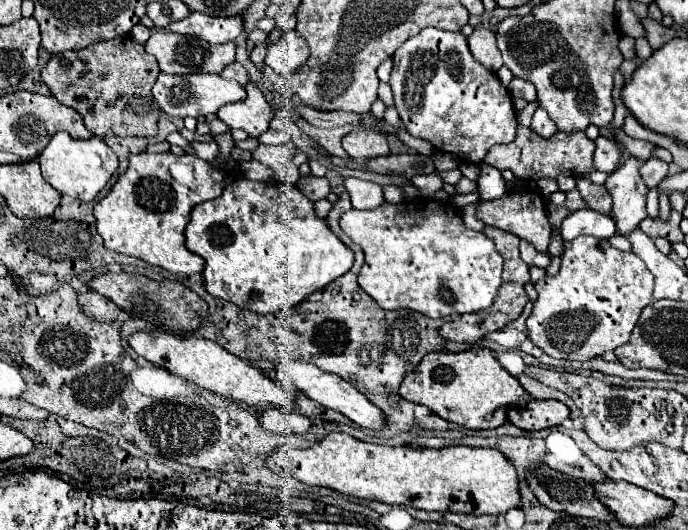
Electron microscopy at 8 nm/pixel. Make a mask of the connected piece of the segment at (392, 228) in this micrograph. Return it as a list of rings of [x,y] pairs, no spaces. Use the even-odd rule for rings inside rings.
[[[381,203],[375,209],[351,209],[341,215],[341,229],[361,245],[365,263],[359,271],[359,287],[371,295],[383,309],[411,309],[427,317],[449,317],[451,313],[475,313],[487,309],[501,285],[503,257],[499,257],[495,243],[485,233],[467,229],[463,219],[451,215],[447,209],[431,211],[415,203]]]

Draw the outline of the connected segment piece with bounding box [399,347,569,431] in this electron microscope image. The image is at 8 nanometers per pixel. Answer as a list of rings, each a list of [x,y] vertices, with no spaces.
[[[473,347],[461,353],[437,351],[427,353],[415,371],[407,373],[399,385],[399,395],[411,403],[429,407],[445,421],[453,421],[467,429],[495,429],[507,419],[525,431],[539,431],[559,425],[569,417],[569,409],[559,401],[531,399],[525,405],[525,391],[519,381],[509,375],[485,347]]]

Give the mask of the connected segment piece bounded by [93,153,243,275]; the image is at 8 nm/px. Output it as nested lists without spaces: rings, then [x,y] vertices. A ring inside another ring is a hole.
[[[139,153],[135,157],[129,157],[127,173],[123,173],[113,185],[113,189],[105,195],[105,199],[95,205],[93,213],[97,219],[97,231],[103,237],[105,247],[111,251],[143,259],[175,275],[201,273],[205,261],[185,247],[183,235],[189,223],[191,209],[197,203],[219,197],[225,185],[242,178],[242,172],[219,171],[197,155],[185,153],[177,157],[173,153]],[[175,163],[193,165],[191,185],[173,179],[171,167]]]

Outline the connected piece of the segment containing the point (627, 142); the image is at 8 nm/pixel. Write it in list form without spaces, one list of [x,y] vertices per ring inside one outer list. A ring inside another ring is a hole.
[[[619,129],[619,131],[615,133],[615,139],[621,141],[621,145],[623,145],[623,147],[633,155],[633,157],[643,159],[643,161],[647,161],[647,159],[651,157],[653,149],[655,149],[655,145],[649,143],[649,141],[637,141],[637,139],[627,137],[627,135],[623,133],[623,129]]]

